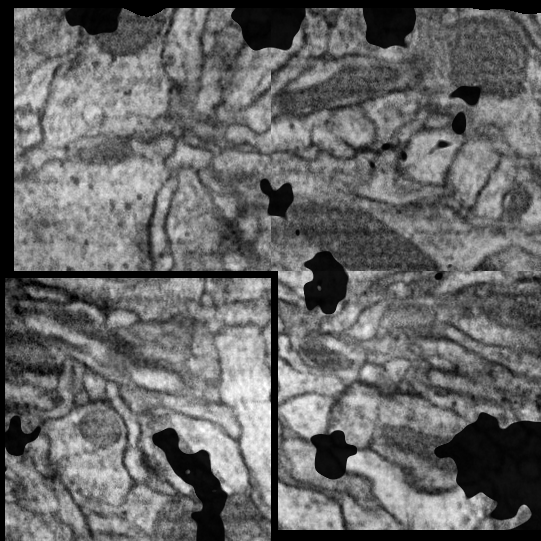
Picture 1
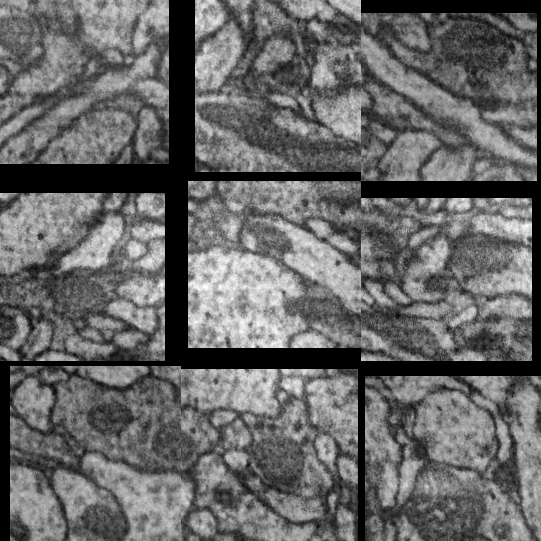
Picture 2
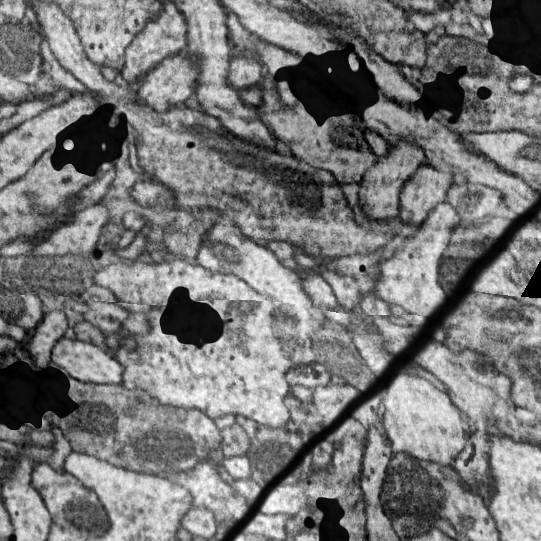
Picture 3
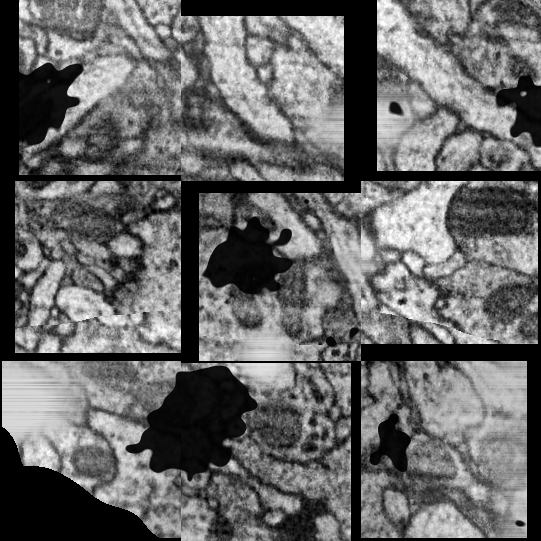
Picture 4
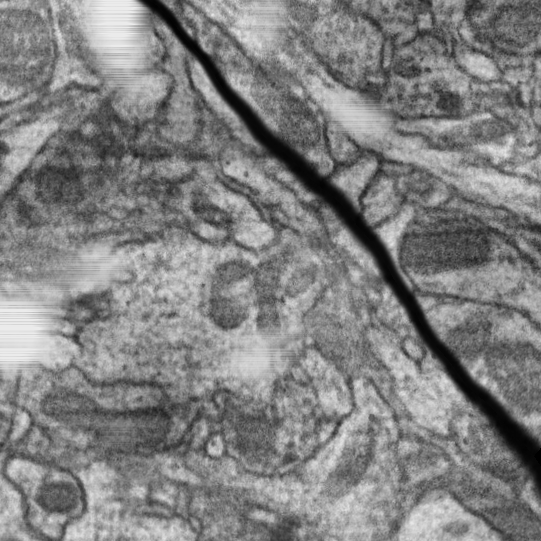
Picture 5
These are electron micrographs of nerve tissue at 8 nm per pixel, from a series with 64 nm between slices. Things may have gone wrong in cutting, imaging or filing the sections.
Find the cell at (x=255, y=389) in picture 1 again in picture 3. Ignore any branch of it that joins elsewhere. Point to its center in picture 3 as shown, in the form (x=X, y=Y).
(x=527, y=502)

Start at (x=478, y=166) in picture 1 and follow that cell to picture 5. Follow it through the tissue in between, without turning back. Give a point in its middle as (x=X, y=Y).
(x=382, y=203)

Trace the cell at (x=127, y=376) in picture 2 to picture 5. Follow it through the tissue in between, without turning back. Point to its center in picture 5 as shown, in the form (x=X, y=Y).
(x=55, y=353)

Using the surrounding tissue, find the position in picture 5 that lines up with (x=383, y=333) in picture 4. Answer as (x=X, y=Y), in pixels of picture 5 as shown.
(x=352, y=352)

